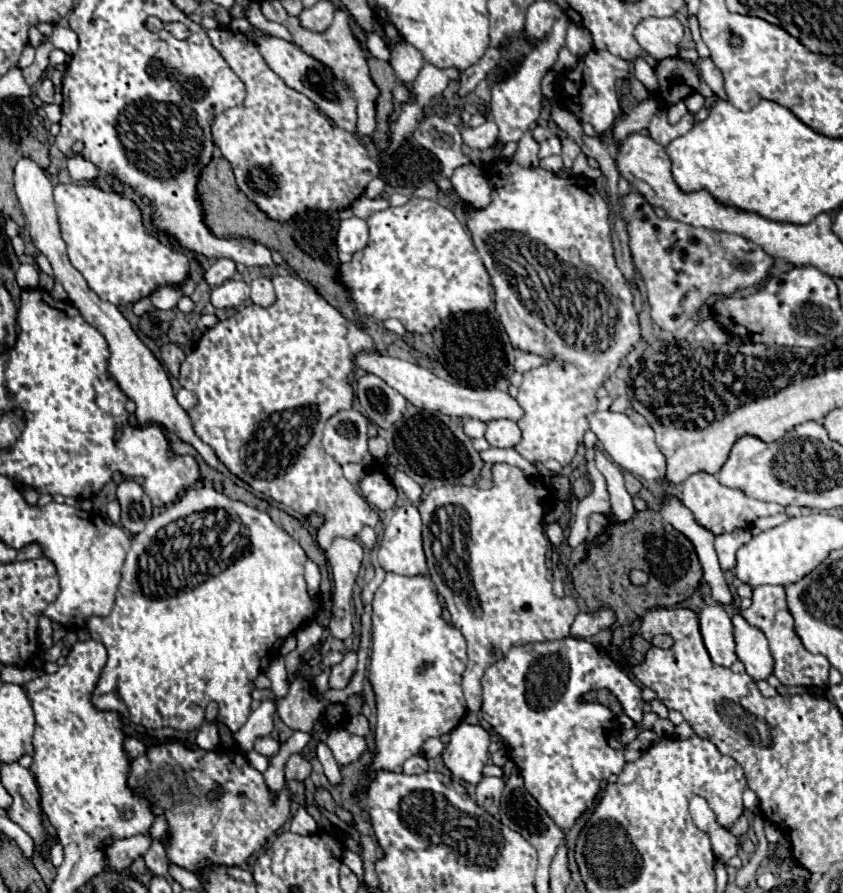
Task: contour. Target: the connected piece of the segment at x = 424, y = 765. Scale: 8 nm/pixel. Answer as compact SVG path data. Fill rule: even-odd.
M422 754L418 756L412 756L410 760L404 762L404 774L422 774L428 770L428 762Z

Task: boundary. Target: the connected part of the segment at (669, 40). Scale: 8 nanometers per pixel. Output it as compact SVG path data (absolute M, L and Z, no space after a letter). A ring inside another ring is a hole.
M674 16L646 18L634 30L636 42L656 60L662 60L666 56L676 56L682 36L684 36L684 26Z

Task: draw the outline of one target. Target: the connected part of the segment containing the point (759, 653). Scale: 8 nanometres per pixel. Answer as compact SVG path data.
M734 612L732 624L738 660L744 664L746 672L752 676L754 682L766 680L774 670L774 658L764 632L746 622L746 618L740 612Z

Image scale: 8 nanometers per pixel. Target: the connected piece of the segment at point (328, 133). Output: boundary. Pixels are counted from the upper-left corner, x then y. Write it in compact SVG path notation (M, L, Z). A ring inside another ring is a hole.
M216 28L208 30L208 36L246 86L244 102L216 116L212 124L214 144L232 164L238 188L276 222L288 222L308 210L350 208L364 194L368 182L380 174L370 152L322 114L310 98L286 86L242 32Z

